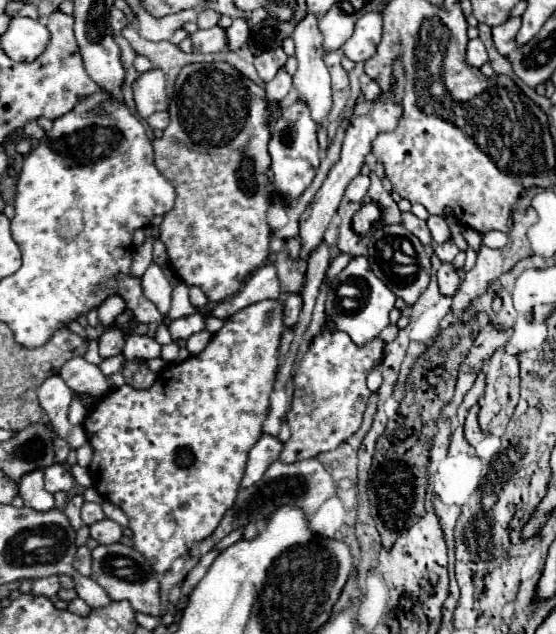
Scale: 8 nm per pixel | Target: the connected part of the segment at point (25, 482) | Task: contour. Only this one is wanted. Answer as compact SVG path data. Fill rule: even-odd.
M35 470L35 472L29 472L23 476L23 480L19 484L19 496L23 498L27 508L33 508L37 512L55 508L53 494L49 494L43 488L43 470Z

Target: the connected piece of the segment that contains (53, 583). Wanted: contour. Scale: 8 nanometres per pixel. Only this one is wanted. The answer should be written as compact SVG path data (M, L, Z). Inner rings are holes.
M47 576L47 578L35 580L33 582L33 590L31 590L31 594L35 594L35 596L47 596L47 598L55 596L57 592L59 592L59 580L57 580L57 576Z

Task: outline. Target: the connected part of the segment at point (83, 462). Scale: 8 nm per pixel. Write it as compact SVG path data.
M85 442L85 444L77 450L77 464L83 466L83 468L87 468L89 462L91 462L91 456L93 456L93 448L91 448L89 442Z

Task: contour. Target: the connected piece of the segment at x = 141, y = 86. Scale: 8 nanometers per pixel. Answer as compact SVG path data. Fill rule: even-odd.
M149 70L141 74L135 84L135 106L141 118L151 116L157 110L167 110L167 92L165 92L165 76L161 70Z

